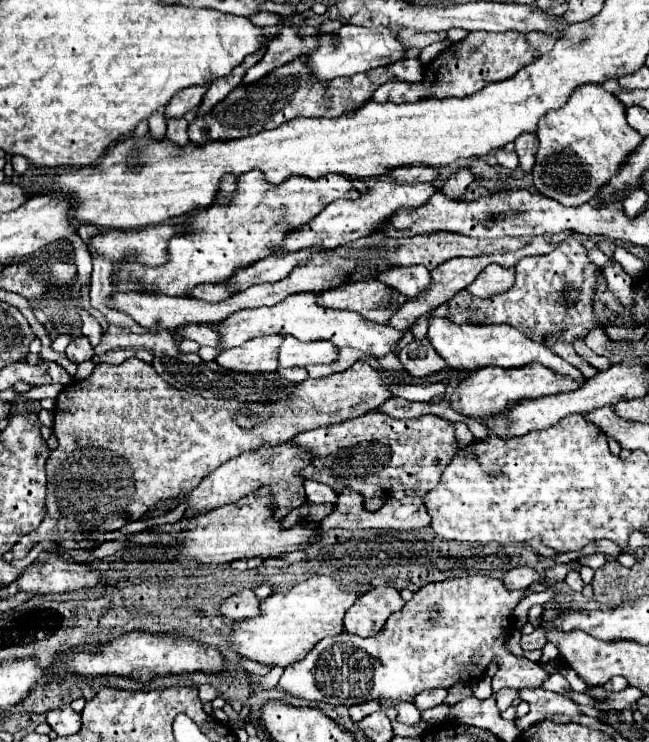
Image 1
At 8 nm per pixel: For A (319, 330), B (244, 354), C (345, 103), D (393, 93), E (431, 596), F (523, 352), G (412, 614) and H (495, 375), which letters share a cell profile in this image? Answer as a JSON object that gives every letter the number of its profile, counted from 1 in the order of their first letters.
{"A":1,"B":2,"C":3,"D":4,"E":5,"F":6,"G":5,"H":7}

